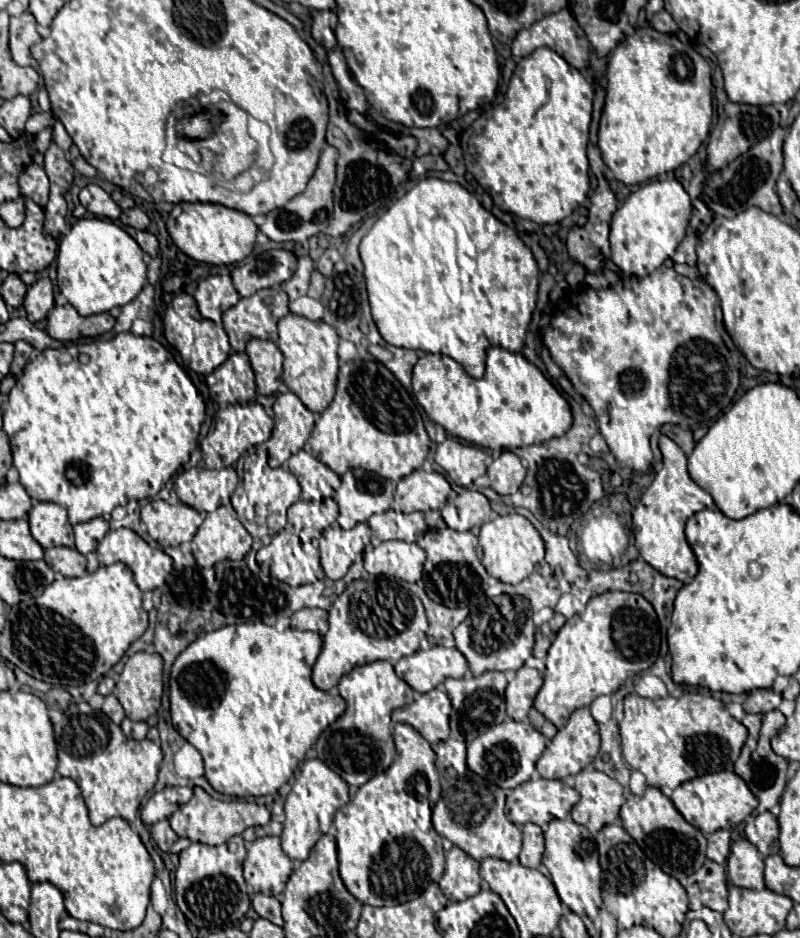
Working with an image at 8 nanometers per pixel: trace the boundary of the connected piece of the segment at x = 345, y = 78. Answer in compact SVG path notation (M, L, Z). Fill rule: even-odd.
M338 47L328 53L328 63L332 67L332 75L334 75L334 79L336 79L338 87L340 87L340 97L346 103L346 107L348 109L356 109L360 113L366 113L368 105L366 105L364 89L354 81L352 73L348 71L344 53Z

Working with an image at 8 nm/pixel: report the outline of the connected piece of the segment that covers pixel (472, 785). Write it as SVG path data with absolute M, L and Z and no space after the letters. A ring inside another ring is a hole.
M468 771L458 779L444 781L442 797L432 809L432 825L436 827L440 837L450 839L456 847L478 861L486 857L516 861L522 847L522 831L518 829L518 825L508 821L504 813L504 799L506 797L500 787Z

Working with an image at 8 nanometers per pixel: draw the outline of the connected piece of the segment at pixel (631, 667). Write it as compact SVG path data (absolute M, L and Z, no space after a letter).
M608 591L588 601L584 613L568 619L556 633L546 655L544 685L534 699L534 707L558 729L570 713L588 707L598 695L618 691L624 681L648 669L660 651L660 625L652 605L636 593Z

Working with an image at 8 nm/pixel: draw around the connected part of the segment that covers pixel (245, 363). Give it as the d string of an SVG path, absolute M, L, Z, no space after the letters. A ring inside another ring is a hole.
M230 353L230 357L208 375L210 397L216 403L248 403L256 397L254 373L246 353Z

